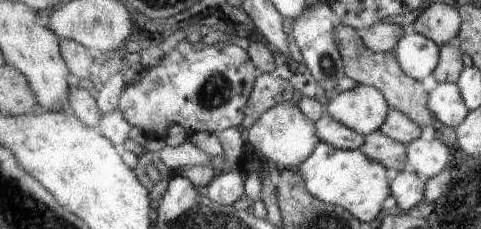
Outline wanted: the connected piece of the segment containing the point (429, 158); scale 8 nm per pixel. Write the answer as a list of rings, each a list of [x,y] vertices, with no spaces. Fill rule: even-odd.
[[[420,137],[406,145],[407,168],[418,176],[432,178],[444,171],[449,161],[449,149],[442,141],[423,141]]]

